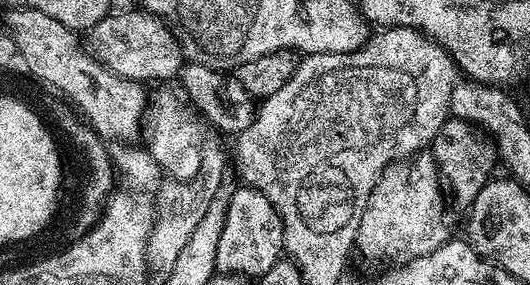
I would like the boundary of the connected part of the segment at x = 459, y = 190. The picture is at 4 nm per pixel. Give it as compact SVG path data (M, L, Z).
M449 117L439 128L431 143L431 153L437 173L441 175L447 198L462 208L473 205L475 196L485 187L485 183L494 177L493 165L498 165L497 148L493 145L488 134L475 126L472 122L464 122L462 118Z

